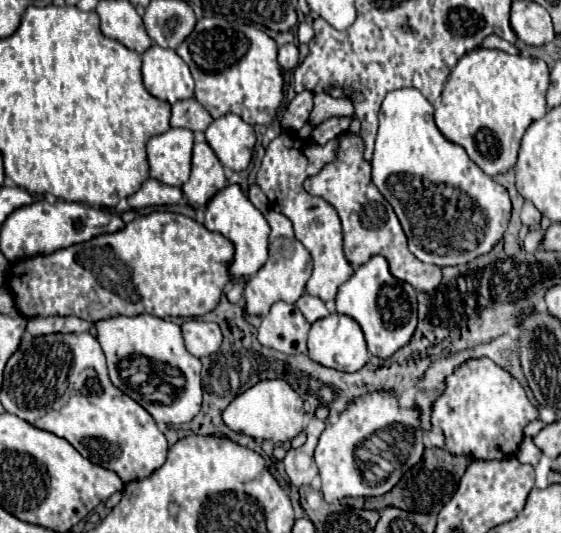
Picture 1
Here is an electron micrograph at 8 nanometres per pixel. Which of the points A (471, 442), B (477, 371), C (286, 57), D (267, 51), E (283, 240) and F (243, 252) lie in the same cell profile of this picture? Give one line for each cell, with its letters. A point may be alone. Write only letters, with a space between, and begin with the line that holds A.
A B
C
D
E
F

